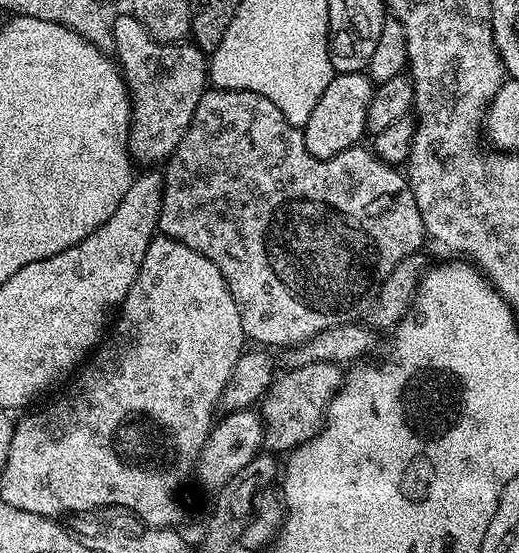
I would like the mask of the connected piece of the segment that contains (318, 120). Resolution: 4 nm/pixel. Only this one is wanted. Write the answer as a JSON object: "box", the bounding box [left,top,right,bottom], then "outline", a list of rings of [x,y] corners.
{"box":[303,72,374,159],"outline":[[[338,72],[334,75],[331,83],[327,83],[327,91],[319,95],[319,103],[315,103],[315,111],[311,111],[303,127],[307,151],[319,159],[327,159],[354,148],[360,142],[357,140],[366,136],[365,112],[373,98],[374,88],[374,82],[364,72]]]}

